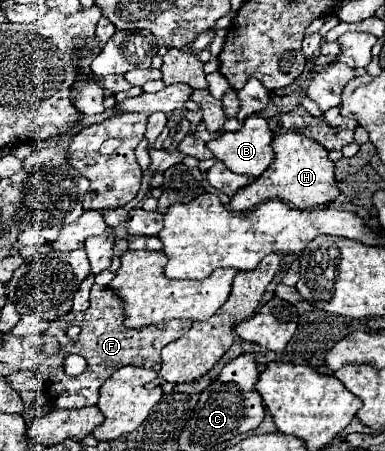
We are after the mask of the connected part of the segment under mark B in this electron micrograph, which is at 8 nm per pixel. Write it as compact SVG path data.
M252 114L246 118L246 122L242 124L240 130L236 132L226 132L216 140L210 140L206 146L214 152L214 156L218 160L222 160L232 172L238 174L248 174L252 178L258 178L272 162L274 162L274 150L272 150L272 138L274 134L270 132L266 120L258 114Z

